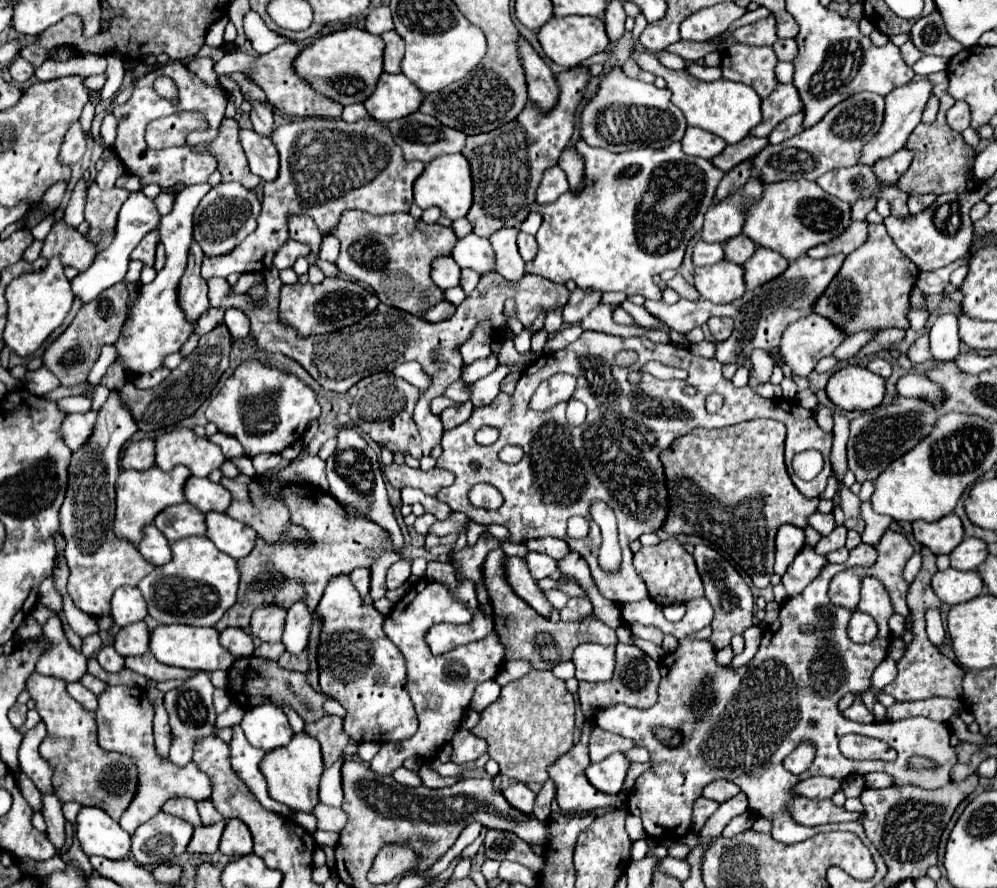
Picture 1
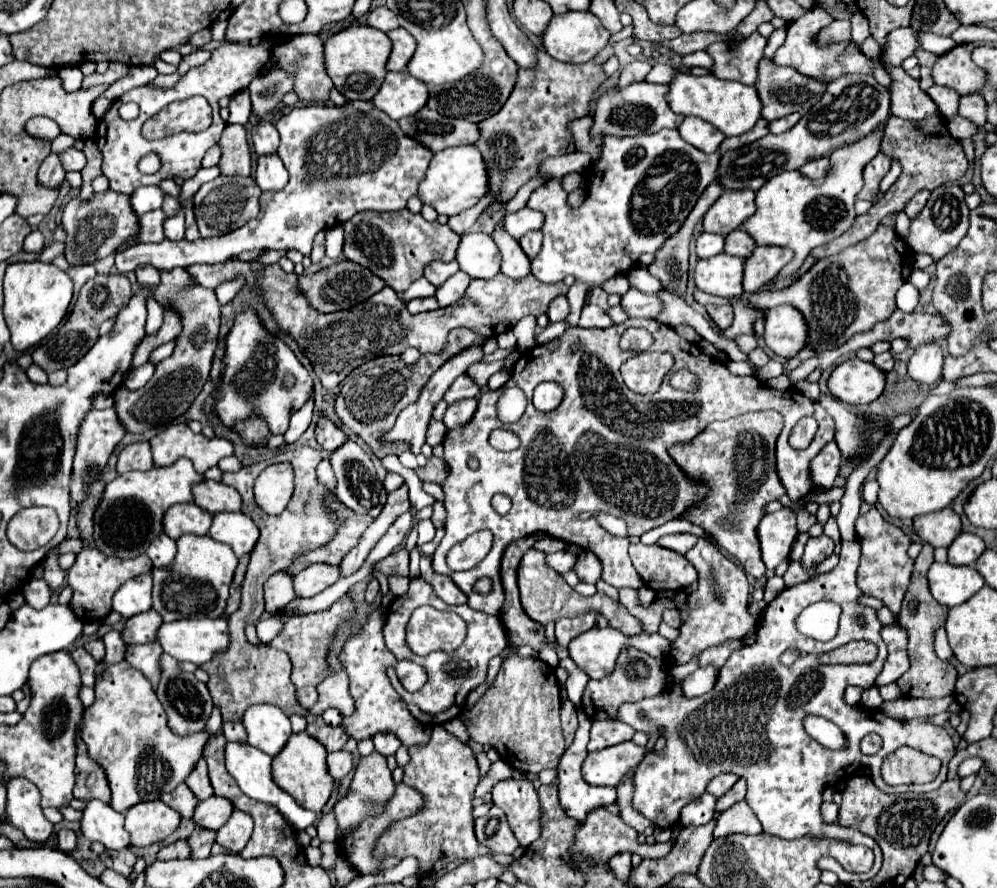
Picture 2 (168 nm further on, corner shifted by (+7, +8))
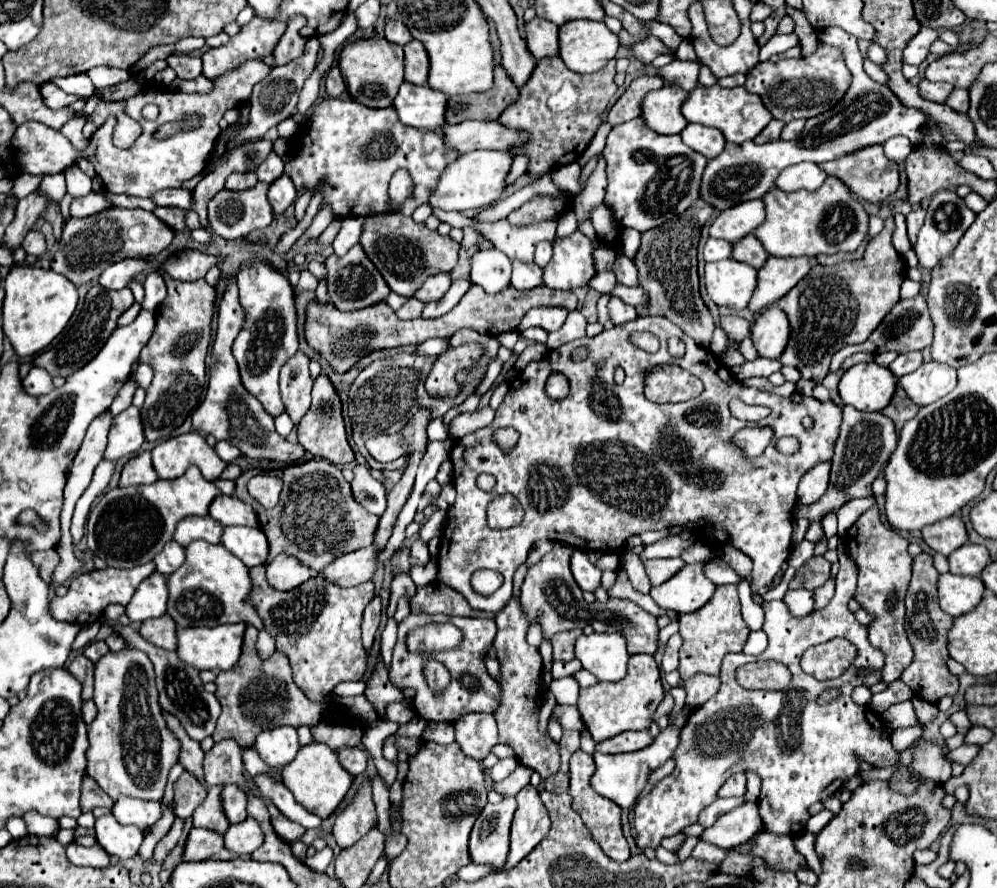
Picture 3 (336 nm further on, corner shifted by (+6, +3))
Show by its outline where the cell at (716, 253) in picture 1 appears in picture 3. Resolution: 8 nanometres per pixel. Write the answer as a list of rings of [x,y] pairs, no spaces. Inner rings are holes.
[[[708,239],[706,247],[704,247],[704,259],[706,261],[722,261],[728,259],[732,253],[732,243],[724,241],[724,239]]]

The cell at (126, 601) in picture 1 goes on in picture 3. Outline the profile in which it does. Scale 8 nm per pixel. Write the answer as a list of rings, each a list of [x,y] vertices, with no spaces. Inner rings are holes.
[[[154,571],[136,589],[134,597],[126,605],[126,615],[130,621],[140,621],[140,623],[152,617],[160,617],[166,613],[166,601],[168,601],[166,577]]]

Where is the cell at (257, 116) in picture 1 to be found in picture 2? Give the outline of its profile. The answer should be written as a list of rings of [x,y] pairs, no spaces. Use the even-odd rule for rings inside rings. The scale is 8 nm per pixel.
[[[261,120],[255,124],[255,132],[253,132],[253,148],[257,156],[265,156],[265,154],[275,154],[279,146],[279,132],[275,130],[273,124]]]

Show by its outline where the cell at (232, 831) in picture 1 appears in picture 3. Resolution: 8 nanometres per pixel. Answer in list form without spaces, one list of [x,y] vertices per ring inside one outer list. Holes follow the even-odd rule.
[[[244,819],[236,825],[230,825],[224,833],[224,847],[240,857],[250,857],[254,849],[258,849],[264,841],[264,835],[254,819]]]

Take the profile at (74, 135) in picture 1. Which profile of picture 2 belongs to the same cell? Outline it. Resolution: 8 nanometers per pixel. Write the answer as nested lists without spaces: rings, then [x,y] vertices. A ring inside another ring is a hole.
[[[49,154],[45,158],[45,162],[39,168],[37,180],[45,188],[59,188],[63,184],[65,172],[61,172],[61,162],[59,162],[59,156],[57,154]]]

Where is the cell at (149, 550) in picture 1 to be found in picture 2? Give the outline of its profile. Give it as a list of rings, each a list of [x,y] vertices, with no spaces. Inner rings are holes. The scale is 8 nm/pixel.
[[[161,534],[147,548],[147,556],[151,558],[151,562],[153,562],[155,568],[169,568],[171,562],[173,562],[173,558],[175,558],[175,554],[177,554],[175,540],[169,538],[167,534]]]

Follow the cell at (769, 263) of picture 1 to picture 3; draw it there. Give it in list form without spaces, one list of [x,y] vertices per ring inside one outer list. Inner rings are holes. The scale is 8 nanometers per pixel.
[[[770,255],[762,269],[758,269],[758,285],[748,309],[756,313],[758,309],[784,297],[818,261],[814,257],[774,257]]]

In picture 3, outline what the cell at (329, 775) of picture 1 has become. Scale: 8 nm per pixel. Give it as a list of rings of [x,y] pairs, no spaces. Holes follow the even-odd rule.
[[[344,747],[344,749],[338,751],[338,761],[340,761],[340,765],[342,765],[352,777],[356,777],[356,775],[364,773],[368,755],[366,755],[364,749],[360,749],[360,747]]]

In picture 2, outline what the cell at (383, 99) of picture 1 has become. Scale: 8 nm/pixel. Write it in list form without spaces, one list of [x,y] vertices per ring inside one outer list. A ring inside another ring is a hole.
[[[387,72],[385,84],[373,98],[373,104],[393,120],[401,120],[415,116],[427,100],[429,88],[425,82],[413,78],[409,72]]]

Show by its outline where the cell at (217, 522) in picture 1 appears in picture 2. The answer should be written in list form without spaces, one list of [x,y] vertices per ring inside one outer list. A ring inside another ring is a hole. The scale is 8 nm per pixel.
[[[221,512],[213,516],[213,526],[209,536],[217,542],[229,544],[233,552],[241,558],[251,554],[259,540],[259,528],[243,512]]]

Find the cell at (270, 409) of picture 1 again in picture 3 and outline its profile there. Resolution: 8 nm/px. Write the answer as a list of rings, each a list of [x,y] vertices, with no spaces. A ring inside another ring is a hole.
[[[260,261],[242,267],[238,273],[238,289],[242,309],[246,309],[246,325],[242,325],[242,333],[236,337],[232,353],[240,369],[242,385],[264,405],[272,417],[278,417],[284,413],[278,391],[278,373],[280,367],[298,351],[294,291],[280,273]]]

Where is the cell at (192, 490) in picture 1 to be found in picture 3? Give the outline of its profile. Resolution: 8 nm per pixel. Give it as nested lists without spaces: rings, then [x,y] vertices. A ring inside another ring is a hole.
[[[218,495],[210,503],[210,517],[222,523],[224,527],[226,525],[248,525],[248,527],[258,525],[254,509],[248,503],[228,495]]]

